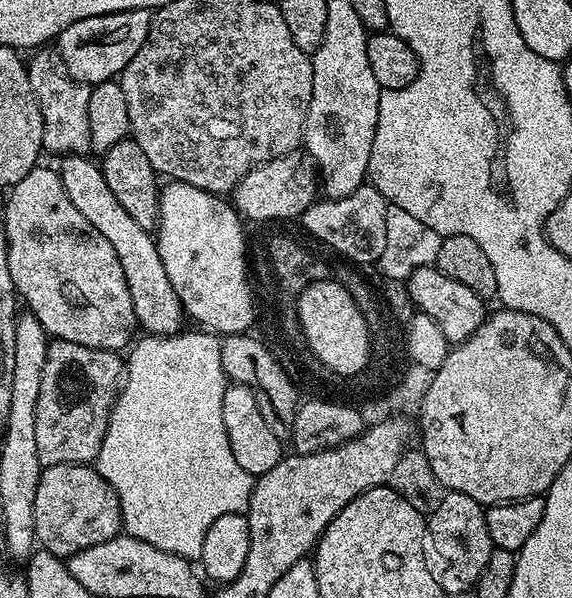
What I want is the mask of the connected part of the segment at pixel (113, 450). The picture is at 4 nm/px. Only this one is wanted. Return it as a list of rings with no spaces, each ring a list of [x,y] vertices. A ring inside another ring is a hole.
[[[181,331],[169,337],[144,335],[131,346],[116,406],[94,462],[94,468],[118,495],[123,532],[142,539],[142,543],[150,543],[150,547],[158,547],[158,551],[170,551],[170,555],[189,559],[202,555],[202,542],[214,519],[227,513],[247,514],[254,484],[254,478],[242,471],[234,459],[222,423],[226,378],[220,337],[207,331],[195,332]]]

